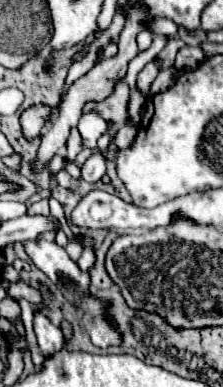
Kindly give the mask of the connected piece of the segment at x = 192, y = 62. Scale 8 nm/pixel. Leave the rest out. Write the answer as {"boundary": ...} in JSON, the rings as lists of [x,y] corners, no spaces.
{"boundary":[[[183,46],[179,52],[177,52],[177,58],[175,58],[175,68],[177,70],[189,70],[189,68],[197,68],[201,62],[205,60],[203,56],[203,50],[201,48],[189,48],[189,46]]]}

